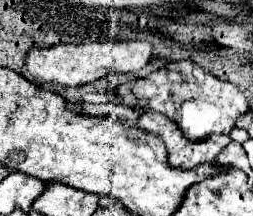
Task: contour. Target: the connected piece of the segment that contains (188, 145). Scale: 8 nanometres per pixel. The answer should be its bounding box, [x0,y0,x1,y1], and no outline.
[137,110,231,170]

